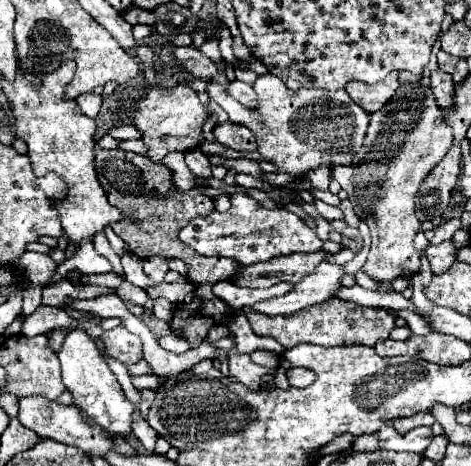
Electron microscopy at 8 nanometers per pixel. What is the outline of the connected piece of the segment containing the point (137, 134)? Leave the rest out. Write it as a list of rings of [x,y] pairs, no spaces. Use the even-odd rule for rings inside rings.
[[[120,124],[120,126],[114,126],[108,130],[110,136],[118,138],[118,140],[140,140],[142,138],[142,132],[132,126],[132,124]]]

